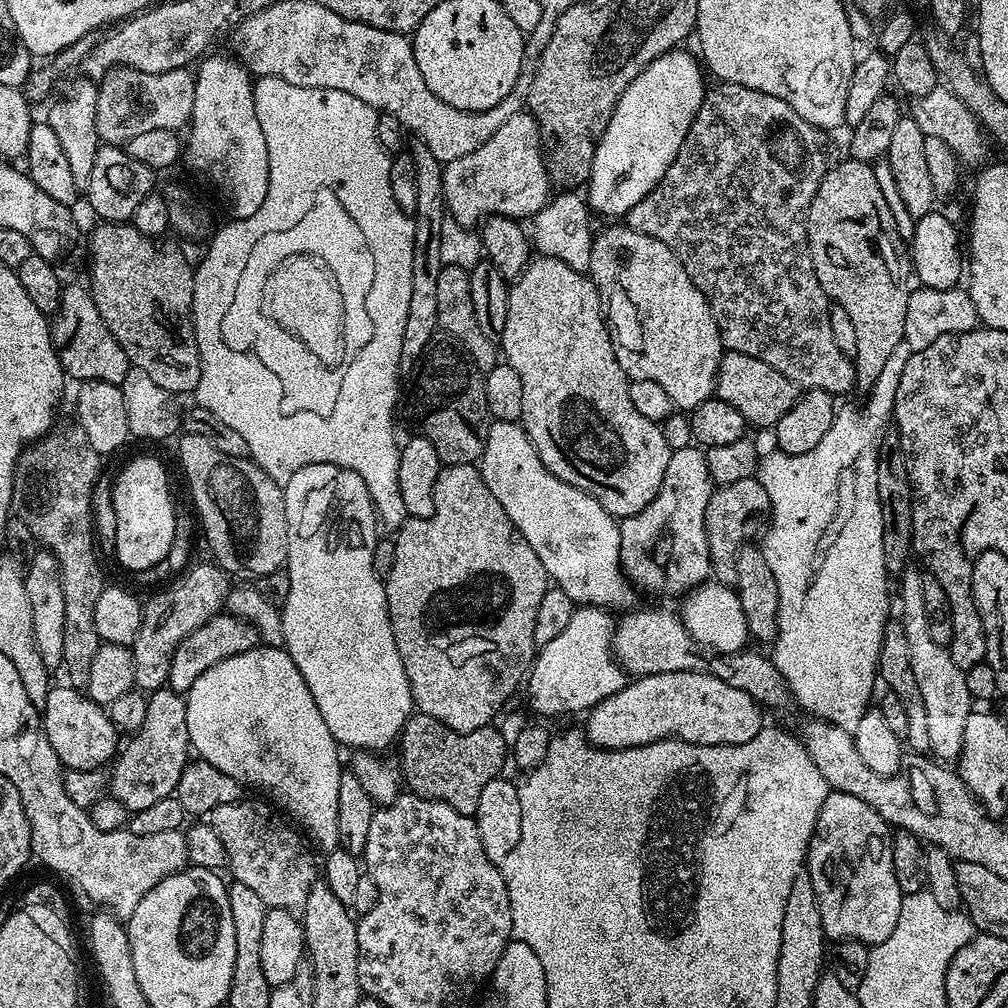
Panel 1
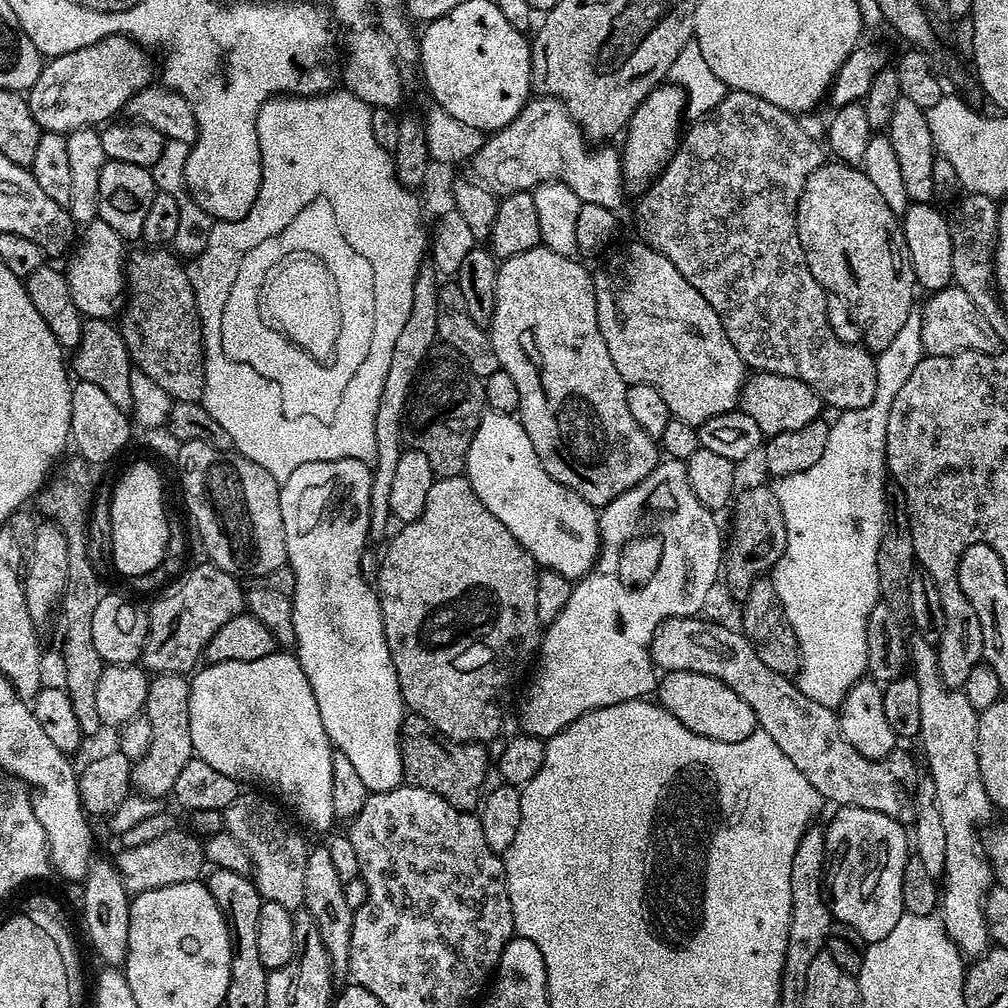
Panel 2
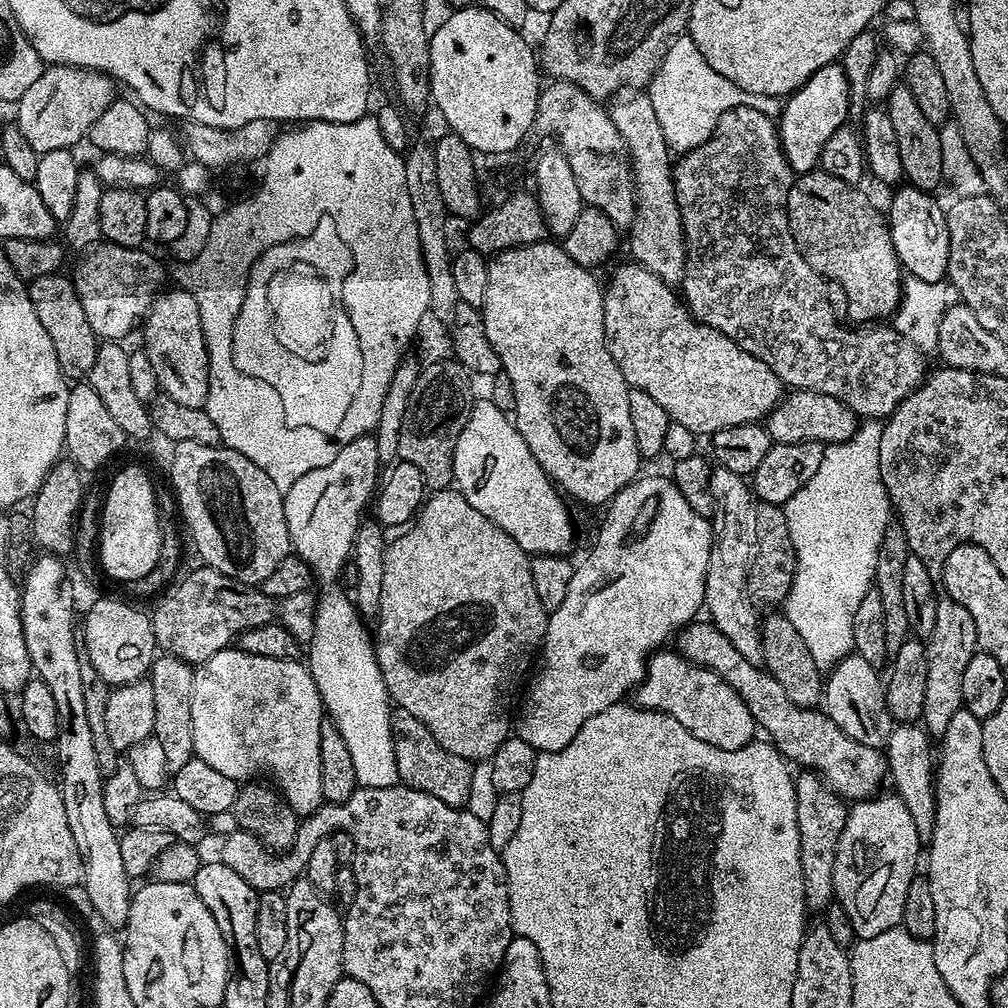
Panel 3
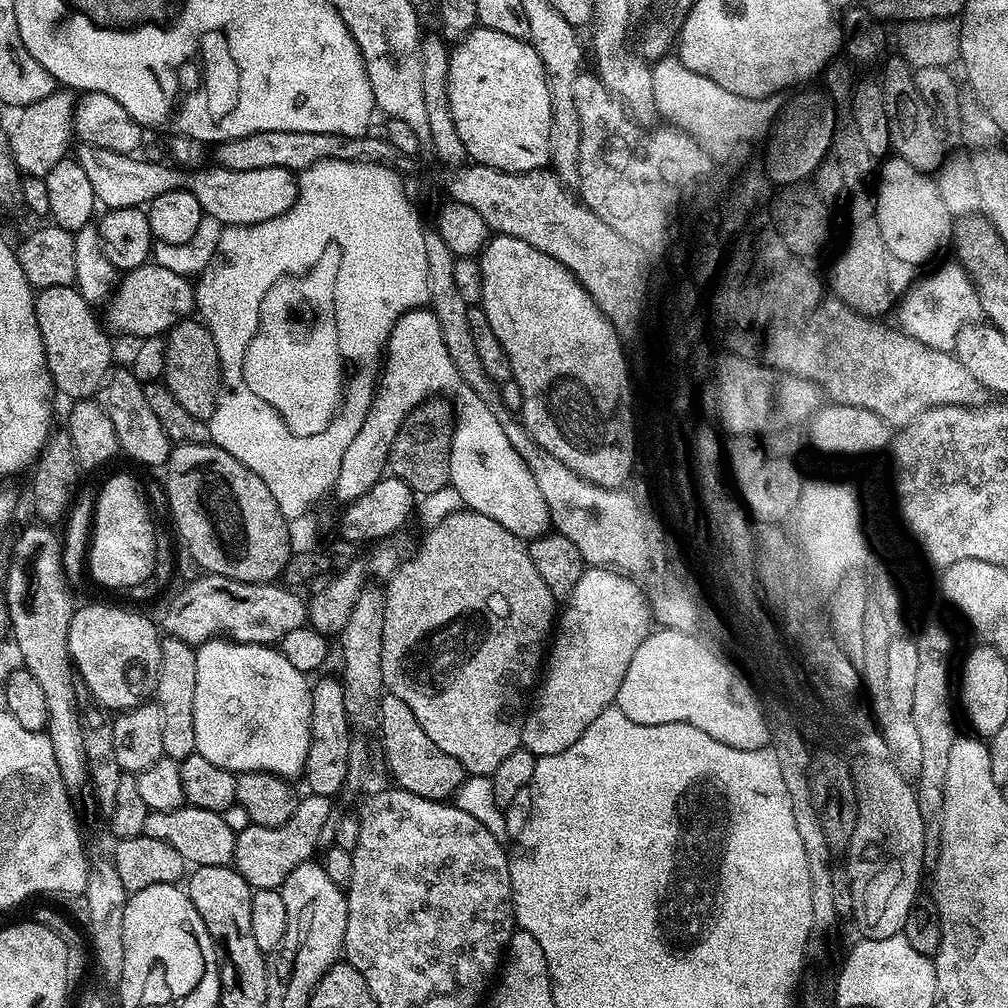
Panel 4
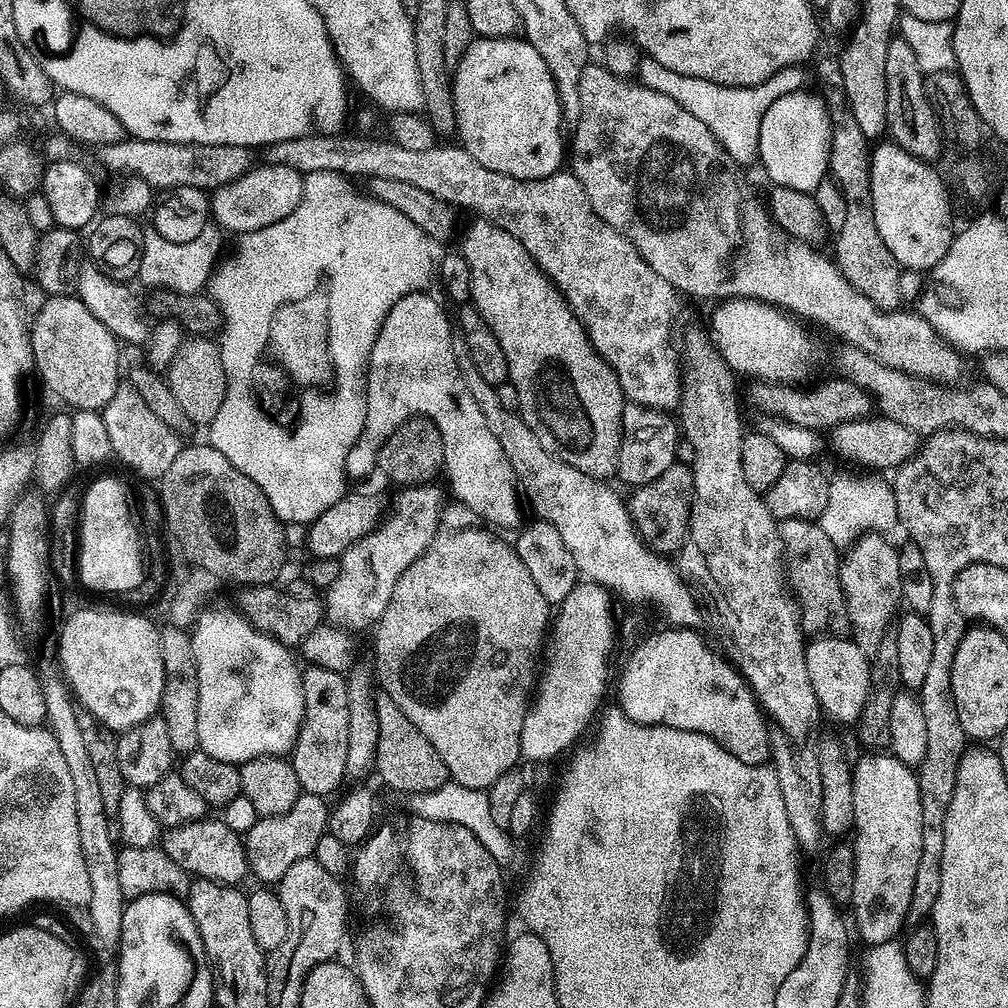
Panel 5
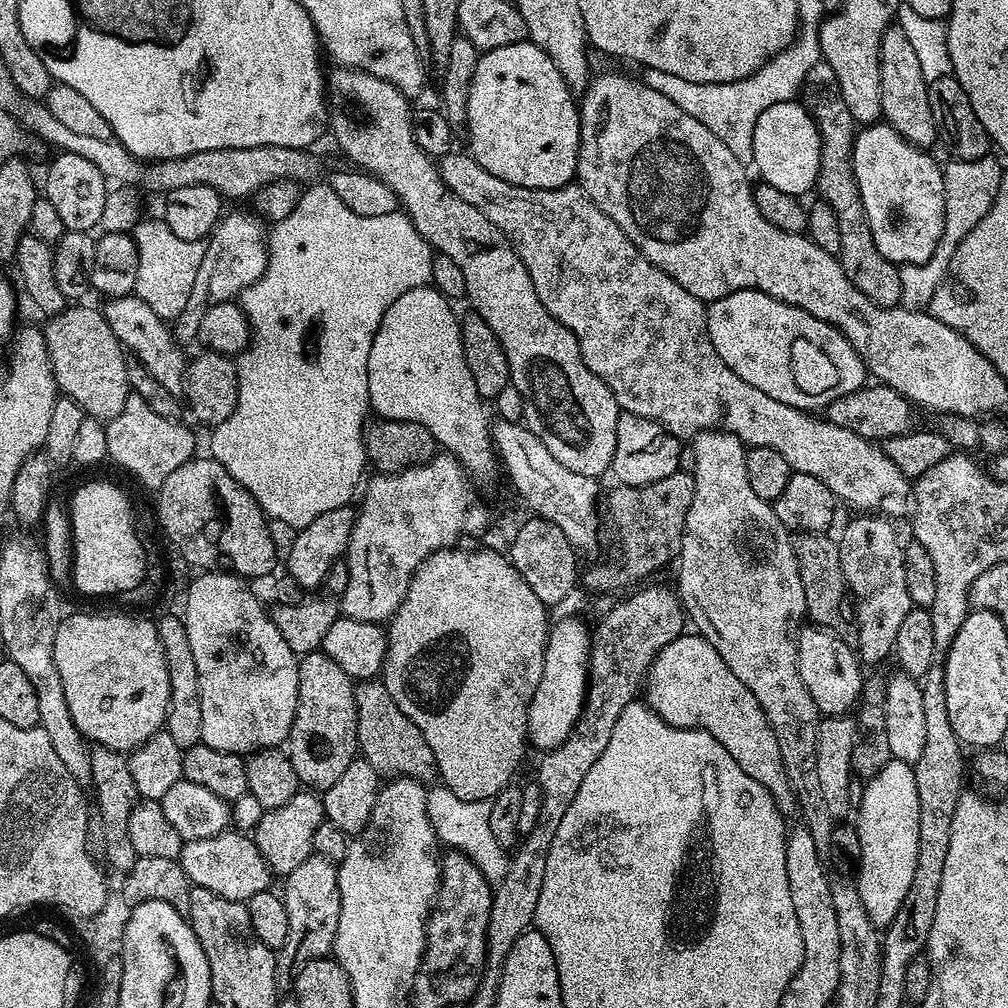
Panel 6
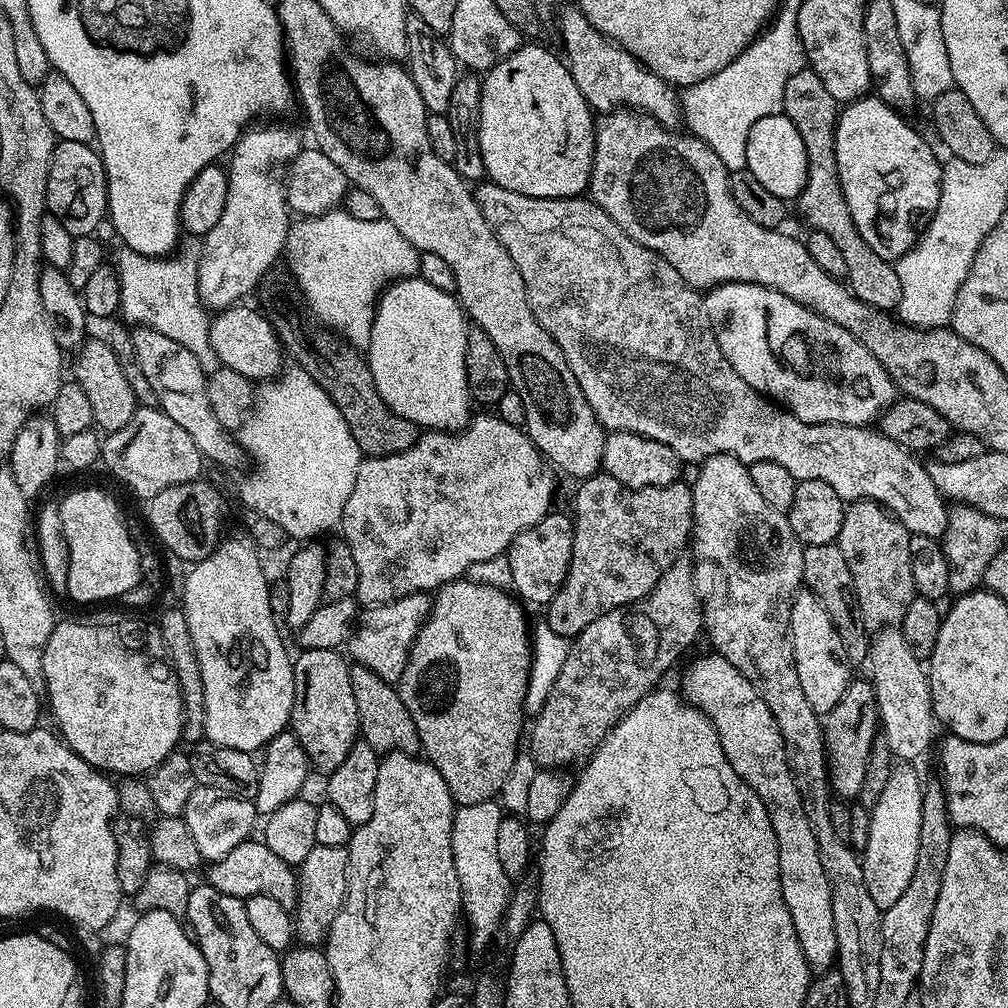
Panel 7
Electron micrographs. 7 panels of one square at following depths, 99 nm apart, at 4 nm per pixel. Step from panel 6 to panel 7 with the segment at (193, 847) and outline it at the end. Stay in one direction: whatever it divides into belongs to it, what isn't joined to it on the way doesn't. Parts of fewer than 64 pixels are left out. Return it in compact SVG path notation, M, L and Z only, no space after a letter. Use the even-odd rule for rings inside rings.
M249 838L234 846L234 850L226 854L226 858L211 861L209 868L212 869L206 876L207 883L222 890L222 894L241 898L266 894L289 910L295 909L296 900L300 897L297 869L293 865L282 862L282 858L278 858L278 854L273 854L270 846L266 846L256 838Z

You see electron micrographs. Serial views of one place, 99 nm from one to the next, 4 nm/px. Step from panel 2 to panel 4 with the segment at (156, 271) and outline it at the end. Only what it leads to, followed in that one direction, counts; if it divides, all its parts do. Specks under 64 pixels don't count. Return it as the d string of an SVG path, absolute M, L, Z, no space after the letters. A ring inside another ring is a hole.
M196 318L177 321L166 333L164 346L163 384L178 398L180 403L194 418L209 421L214 414L216 399L220 393L220 359L214 346L214 338L208 329Z

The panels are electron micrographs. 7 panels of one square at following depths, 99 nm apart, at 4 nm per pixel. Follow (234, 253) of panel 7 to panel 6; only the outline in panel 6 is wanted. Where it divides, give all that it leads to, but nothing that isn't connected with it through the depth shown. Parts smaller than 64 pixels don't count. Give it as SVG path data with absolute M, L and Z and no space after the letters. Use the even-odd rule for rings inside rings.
M232 212L223 215L221 221L207 239L202 263L198 266L197 277L194 278L193 289L190 290L189 301L185 309L171 321L172 336L176 343L188 346L199 334L202 317L212 305L233 301L241 292L252 285L265 270L267 260L267 239L265 229L259 220L246 212Z

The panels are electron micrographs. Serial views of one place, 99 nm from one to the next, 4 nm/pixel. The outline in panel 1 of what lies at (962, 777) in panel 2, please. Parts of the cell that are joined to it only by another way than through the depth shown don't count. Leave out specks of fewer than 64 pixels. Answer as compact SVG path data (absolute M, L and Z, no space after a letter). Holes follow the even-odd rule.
M906 567L899 577L898 619L906 630L906 646L910 646L910 667L914 669L914 679L918 681L918 691L922 693L922 702L926 706L926 731L930 734L931 755L940 762L956 762L962 750L962 729L966 726L966 718L974 710L974 701L970 690L966 690L965 672L954 666L954 658L950 658L945 645L930 638L926 601L922 599L922 572L919 567L916 568Z

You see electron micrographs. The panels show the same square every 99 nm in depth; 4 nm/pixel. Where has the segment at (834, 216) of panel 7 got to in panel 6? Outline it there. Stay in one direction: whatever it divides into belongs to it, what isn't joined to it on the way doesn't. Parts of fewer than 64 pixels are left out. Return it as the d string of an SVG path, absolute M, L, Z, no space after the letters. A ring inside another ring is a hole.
M822 58L814 62L813 68L806 74L799 99L812 116L820 135L820 173L816 179L815 191L819 199L833 208L838 220L838 229L841 230L838 259L846 278L850 278L850 282L854 282L854 286L862 290L866 298L870 298L870 302L883 308L897 307L902 298L899 267L878 254L878 246L874 246L874 234L870 234L870 222L862 206L862 194L852 173L852 147L856 141L858 125L842 98L842 90L838 90L838 78L834 78L834 70L830 70L830 66Z

